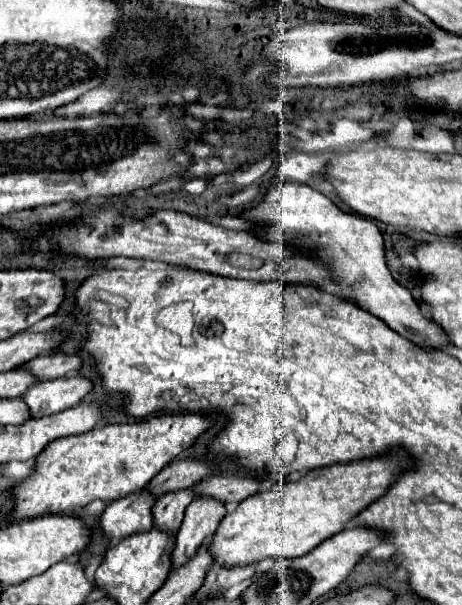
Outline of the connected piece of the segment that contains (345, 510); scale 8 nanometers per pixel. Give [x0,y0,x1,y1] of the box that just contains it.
[208,453,408,569]

